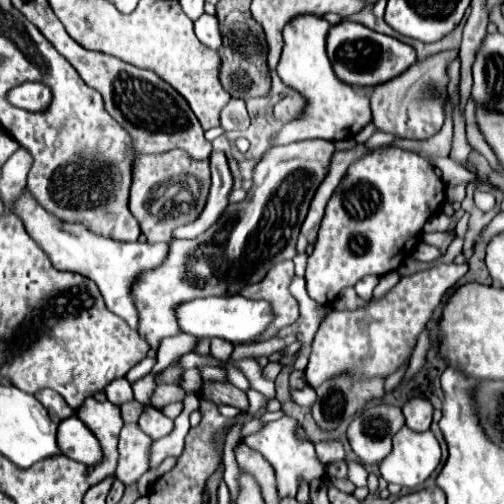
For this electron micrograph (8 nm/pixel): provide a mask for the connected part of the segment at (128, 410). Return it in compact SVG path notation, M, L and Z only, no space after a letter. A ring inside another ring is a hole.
M131 400L129 404L121 406L121 412L123 412L123 420L125 422L137 422L141 412L143 412L143 404L139 404L137 400Z

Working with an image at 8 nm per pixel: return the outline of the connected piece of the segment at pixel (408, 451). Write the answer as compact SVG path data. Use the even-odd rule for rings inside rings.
M403 426L393 436L393 450L383 458L379 468L387 482L413 488L431 476L439 460L441 448L431 430L413 432L411 428Z

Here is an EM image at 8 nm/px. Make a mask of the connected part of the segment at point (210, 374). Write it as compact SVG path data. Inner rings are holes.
M201 366L199 372L201 372L201 378L203 380L221 380L221 382L227 380L225 374L219 372L219 368L213 368L213 366Z

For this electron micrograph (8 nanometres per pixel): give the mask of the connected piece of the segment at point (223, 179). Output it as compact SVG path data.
M211 152L209 156L211 162L211 192L209 192L209 200L205 210L201 212L201 216L175 230L175 238L195 238L201 236L211 224L215 224L215 220L219 220L219 216L223 214L223 208L227 208L229 204L229 194L233 188L233 174L229 170L227 158L223 152Z

